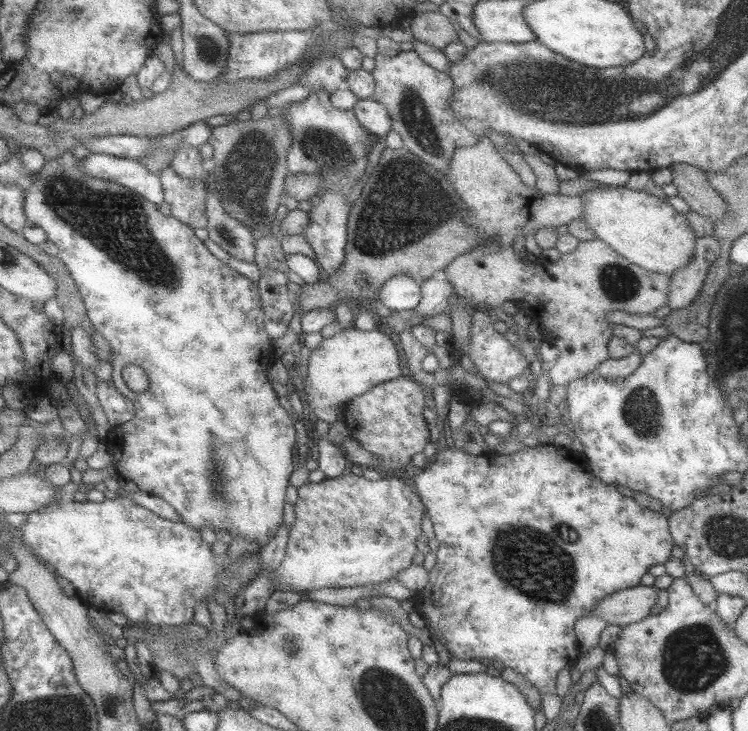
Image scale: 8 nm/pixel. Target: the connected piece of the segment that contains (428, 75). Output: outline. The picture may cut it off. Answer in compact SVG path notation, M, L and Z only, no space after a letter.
M413 49L407 51L399 51L393 56L383 56L377 53L374 56L374 67L370 70L373 80L376 83L375 92L372 99L384 106L387 111L387 116L391 119L390 130L394 130L402 138L403 147L409 149L409 152L415 153L420 157L421 161L430 164L436 171L446 174L448 162L453 151L457 147L464 147L475 144L482 140L481 136L473 134L467 130L451 112L451 109L446 105L452 80L445 72L441 72L428 64L425 64L413 52Z

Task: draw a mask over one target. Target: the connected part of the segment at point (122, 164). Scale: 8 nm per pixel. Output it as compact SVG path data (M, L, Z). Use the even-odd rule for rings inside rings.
M91 153L82 159L82 170L95 178L127 186L154 204L165 203L160 175L151 172L139 159Z

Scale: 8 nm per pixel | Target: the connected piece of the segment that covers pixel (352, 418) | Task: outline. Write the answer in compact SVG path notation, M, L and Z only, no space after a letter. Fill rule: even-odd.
M399 376L372 386L365 394L355 397L343 407L342 418L349 427L351 438L379 458L383 475L387 475L389 470L404 468L405 464L410 463L411 456L421 452L427 440L433 439L421 416L428 397L423 396L423 387L409 377Z

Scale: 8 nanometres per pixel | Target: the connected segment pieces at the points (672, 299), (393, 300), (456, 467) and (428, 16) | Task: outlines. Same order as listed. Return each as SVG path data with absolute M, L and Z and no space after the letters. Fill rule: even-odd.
M715 237L696 238L691 260L670 274L668 304L671 309L687 306L702 291L708 269L719 257L719 243Z
M404 274L393 276L374 296L374 299L386 306L390 312L412 310L418 305L420 298L420 282Z
M549 443L520 449L509 455L491 452L475 456L455 447L446 447L436 452L430 462L409 478L418 494L421 495L425 508L428 508L434 538L438 542L435 564L428 572L428 581L425 586L416 591L412 598L416 602L416 611L425 621L425 627L433 629L445 640L446 647L439 644L440 641L436 642L443 658L453 654L456 657L455 660L490 659L495 665L509 668L523 676L541 694L551 696L555 694L555 681L559 670L569 663L575 663L580 655L574 639L575 620L589 615L590 608L603 596L639 585L639 579L647 573L649 566L663 564L671 557L671 546L675 545L668 531L668 518L661 510L658 510L656 506L641 508L633 498L619 493L614 485L601 482L592 472L573 461L569 454L570 450L560 446L555 448L555 445Z
M437 11L414 13L410 17L409 32L414 40L431 45L438 51L457 39L457 33L451 21Z

